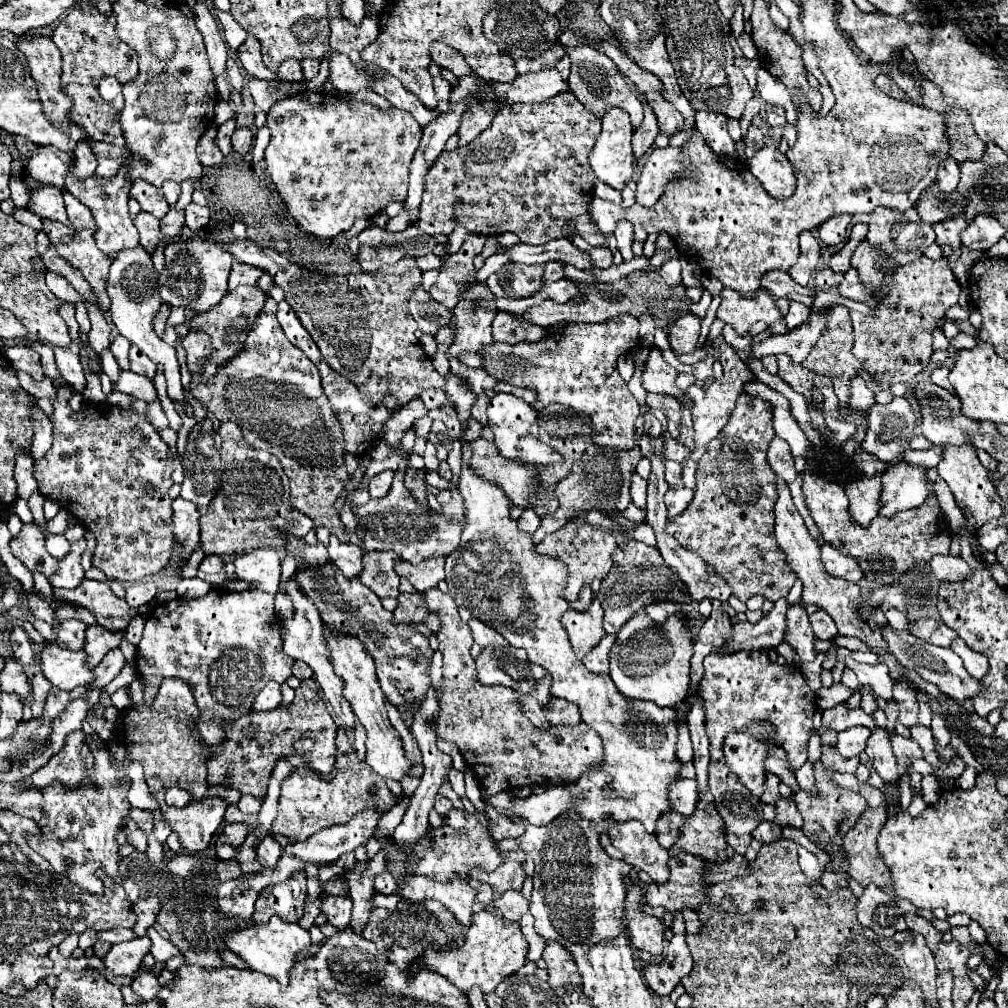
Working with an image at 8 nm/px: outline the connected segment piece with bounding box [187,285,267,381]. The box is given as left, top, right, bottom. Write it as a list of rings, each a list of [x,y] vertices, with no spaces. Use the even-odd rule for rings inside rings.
[[[239,285],[237,289],[229,291],[219,305],[215,305],[211,311],[207,313],[197,313],[187,327],[193,331],[205,331],[211,337],[211,355],[209,359],[203,359],[203,381],[209,381],[215,377],[217,369],[221,365],[225,365],[229,359],[233,359],[237,353],[241,353],[241,349],[245,347],[245,339],[247,333],[253,325],[253,321],[257,319],[263,303],[265,303],[265,293],[259,287],[249,287],[249,285]]]

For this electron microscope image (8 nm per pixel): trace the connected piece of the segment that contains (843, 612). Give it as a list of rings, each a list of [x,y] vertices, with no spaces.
[[[781,477],[777,479],[777,491],[779,491],[779,499],[775,503],[775,537],[777,537],[777,543],[779,547],[787,553],[787,559],[789,559],[789,565],[791,569],[797,573],[797,577],[803,581],[803,601],[807,605],[817,605],[821,609],[825,609],[837,623],[837,629],[839,629],[839,635],[845,635],[845,637],[857,637],[861,641],[865,641],[871,651],[877,653],[877,649],[881,651],[881,641],[883,639],[883,633],[881,629],[877,627],[875,631],[867,625],[867,621],[859,615],[859,609],[863,605],[863,599],[861,599],[861,589],[855,585],[855,583],[847,583],[847,581],[841,581],[841,579],[835,579],[831,577],[823,565],[821,565],[821,549],[815,541],[815,537],[809,533],[809,529],[805,527],[799,511],[795,509],[793,505],[793,499],[791,499],[791,491],[787,487],[785,481],[781,481]]]

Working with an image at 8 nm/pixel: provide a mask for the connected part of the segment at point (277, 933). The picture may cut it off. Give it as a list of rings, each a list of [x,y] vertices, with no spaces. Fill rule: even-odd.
[[[271,917],[263,925],[253,923],[251,927],[245,927],[245,929],[227,931],[223,935],[223,943],[233,953],[241,955],[251,965],[251,969],[265,973],[269,977],[275,977],[277,981],[281,981],[281,985],[287,985],[289,969],[295,963],[295,953],[301,949],[307,949],[311,945],[311,939],[309,939],[309,933],[305,929],[301,929],[297,923],[285,923],[279,917]]]

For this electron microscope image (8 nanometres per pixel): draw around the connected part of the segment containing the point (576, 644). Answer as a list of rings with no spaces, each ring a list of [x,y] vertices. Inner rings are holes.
[[[597,599],[591,601],[589,609],[587,611],[575,611],[575,609],[569,609],[563,617],[561,617],[561,623],[569,635],[569,641],[577,658],[583,660],[583,657],[597,643],[599,639],[605,635],[601,623],[603,623],[603,607]],[[567,613],[569,613],[569,625],[567,625]]]

